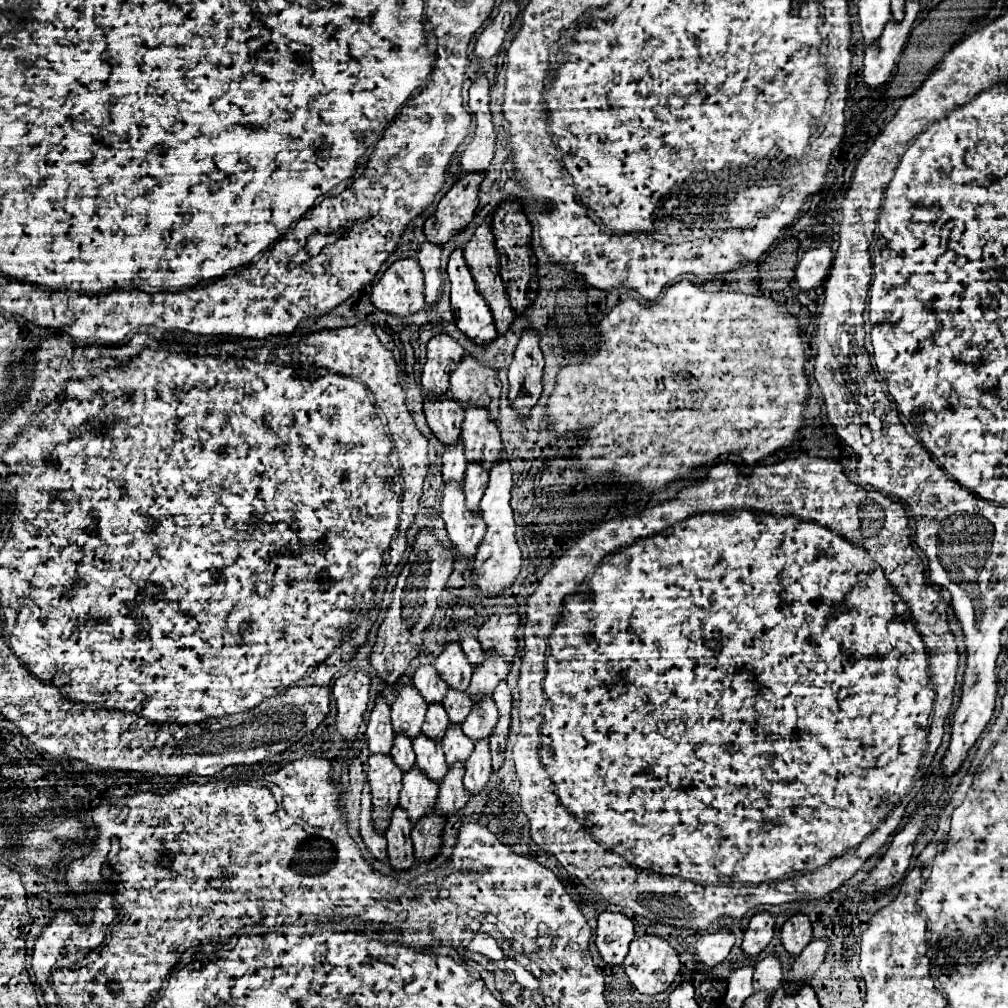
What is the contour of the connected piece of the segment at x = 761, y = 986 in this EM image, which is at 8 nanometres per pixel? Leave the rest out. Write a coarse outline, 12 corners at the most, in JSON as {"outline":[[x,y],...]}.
{"outline":[[780,956],[756,962],[754,990],[774,992],[782,984]]}

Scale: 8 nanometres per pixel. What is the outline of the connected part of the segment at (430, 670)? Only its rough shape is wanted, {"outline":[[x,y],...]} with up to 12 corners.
{"outline":[[432,664],[418,666],[412,684],[428,704],[442,702],[448,684]]}

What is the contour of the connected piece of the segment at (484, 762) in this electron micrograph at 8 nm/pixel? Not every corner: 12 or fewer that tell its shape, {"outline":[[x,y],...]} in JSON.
{"outline":[[488,740],[474,742],[464,762],[464,786],[472,794],[492,772]]}

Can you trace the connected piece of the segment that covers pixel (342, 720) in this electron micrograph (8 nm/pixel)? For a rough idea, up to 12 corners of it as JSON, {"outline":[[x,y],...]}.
{"outline":[[350,670],[332,686],[336,726],[358,734],[368,704],[370,674]]}

